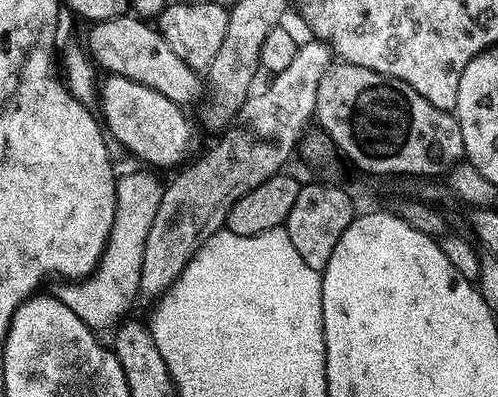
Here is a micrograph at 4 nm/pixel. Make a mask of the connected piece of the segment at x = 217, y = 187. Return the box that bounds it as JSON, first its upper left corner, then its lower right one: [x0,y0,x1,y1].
[140,41,333,297]

